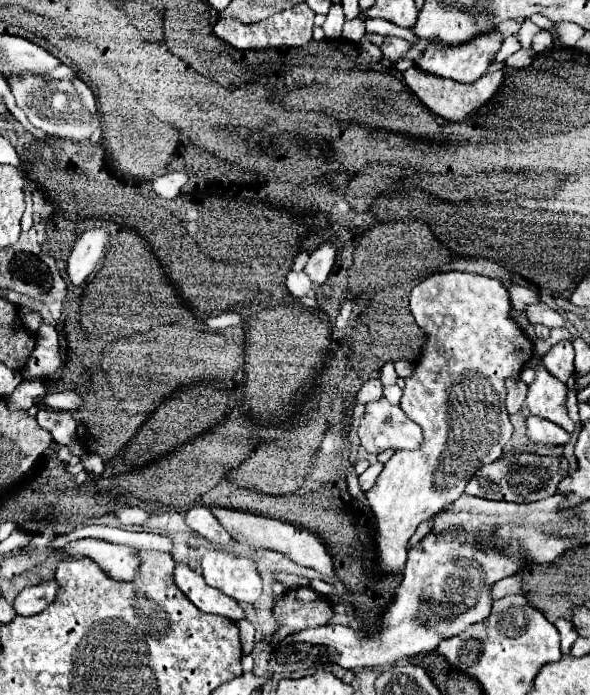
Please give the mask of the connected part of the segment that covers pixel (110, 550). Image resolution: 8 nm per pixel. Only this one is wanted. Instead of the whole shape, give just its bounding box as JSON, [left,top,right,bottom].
[63,538,139,580]

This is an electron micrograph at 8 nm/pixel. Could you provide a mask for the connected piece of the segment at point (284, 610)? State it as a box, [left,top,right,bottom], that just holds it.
[271,586,335,634]

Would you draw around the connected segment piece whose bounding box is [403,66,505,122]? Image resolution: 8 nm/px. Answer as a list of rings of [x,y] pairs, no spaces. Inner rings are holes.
[[[411,66],[409,70],[403,72],[403,78],[407,82],[407,86],[417,94],[417,98],[431,110],[435,112],[437,116],[449,120],[449,122],[463,122],[467,116],[475,114],[481,106],[485,106],[487,102],[491,102],[497,92],[499,92],[499,86],[503,86],[505,82],[505,70],[493,70],[493,72],[487,72],[483,78],[479,78],[477,82],[471,82],[471,84],[463,84],[463,82],[453,82],[453,80],[447,80],[447,78],[437,78],[433,74],[425,74],[421,72],[417,66]]]

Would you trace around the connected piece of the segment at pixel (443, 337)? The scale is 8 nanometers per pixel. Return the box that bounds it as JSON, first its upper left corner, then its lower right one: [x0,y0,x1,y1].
[367,272,533,574]

